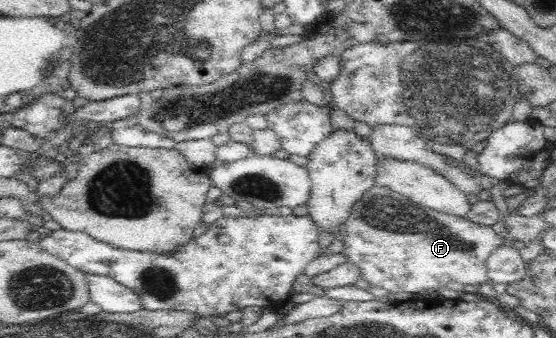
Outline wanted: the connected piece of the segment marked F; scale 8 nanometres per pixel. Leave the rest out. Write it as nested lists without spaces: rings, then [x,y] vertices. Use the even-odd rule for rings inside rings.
[[[375,184],[361,201],[353,205],[348,223],[337,237],[345,240],[346,246],[341,252],[350,257],[350,262],[360,269],[360,278],[370,286],[379,286],[387,291],[406,291],[416,294],[426,290],[438,290],[455,281],[461,285],[476,285],[489,281],[487,259],[489,255],[508,245],[512,247],[514,240],[503,237],[491,226],[481,226],[455,215],[419,205],[405,195],[401,195],[387,187]]]

